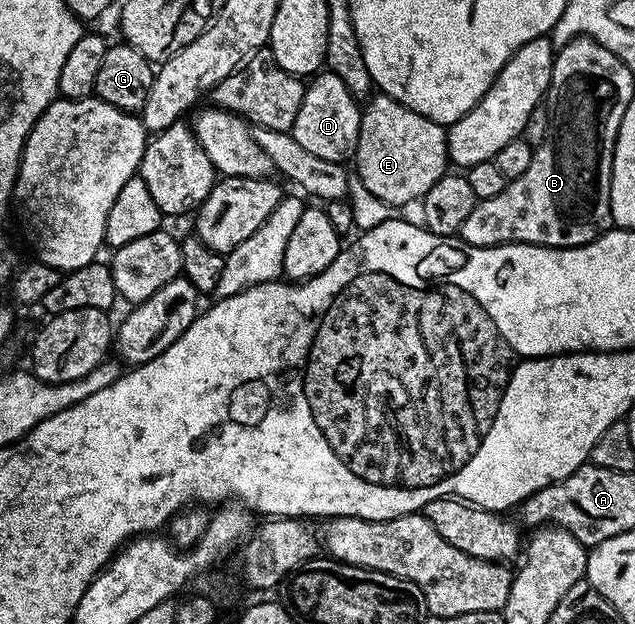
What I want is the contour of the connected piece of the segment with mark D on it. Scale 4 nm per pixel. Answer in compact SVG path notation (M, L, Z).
M320 70L304 86L301 109L297 109L297 121L291 126L291 136L313 157L321 157L321 161L333 161L346 164L357 149L359 140L360 104L345 89L345 81L332 71Z

